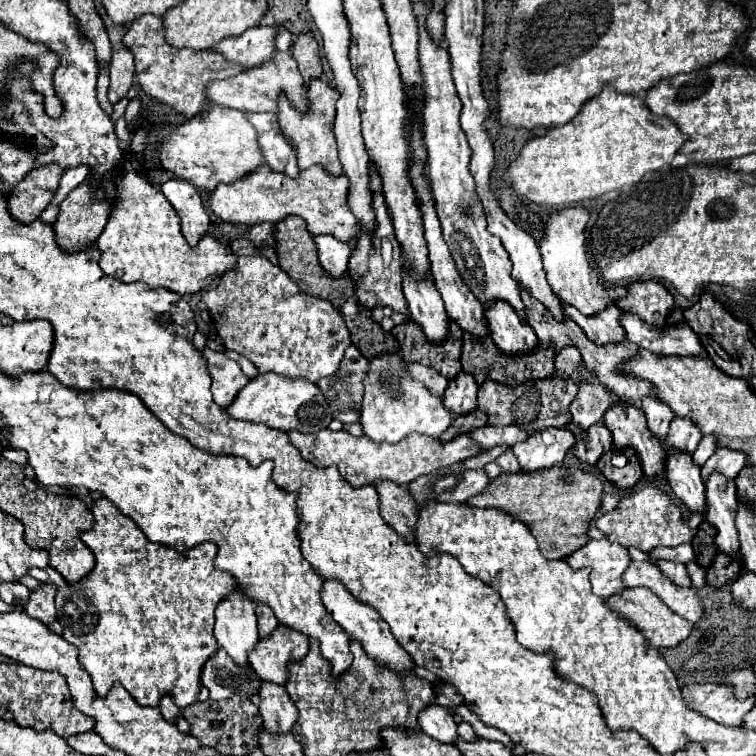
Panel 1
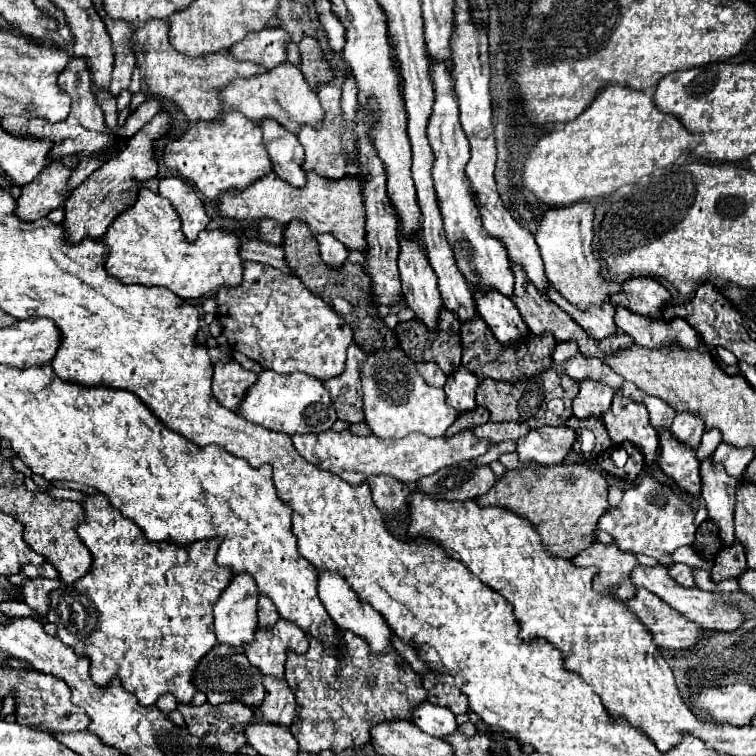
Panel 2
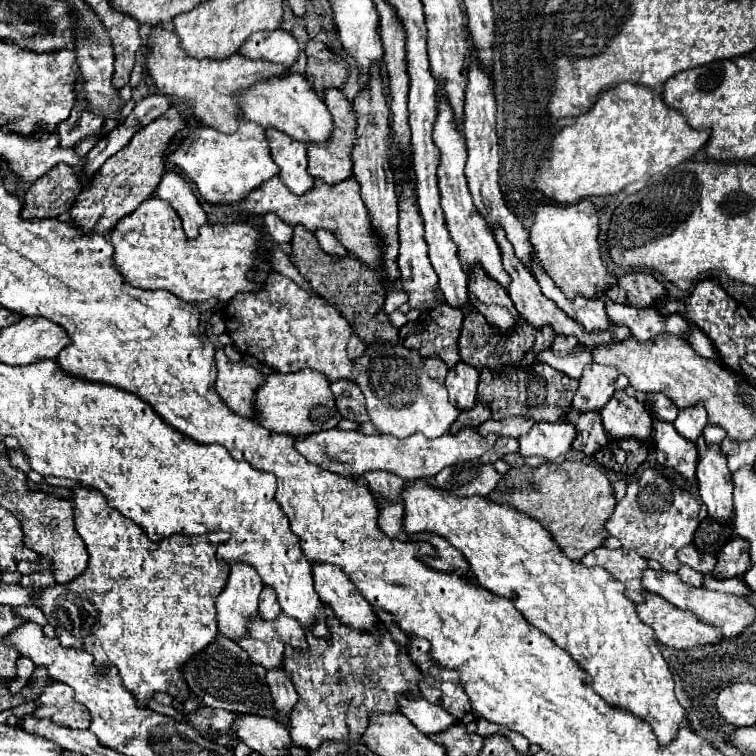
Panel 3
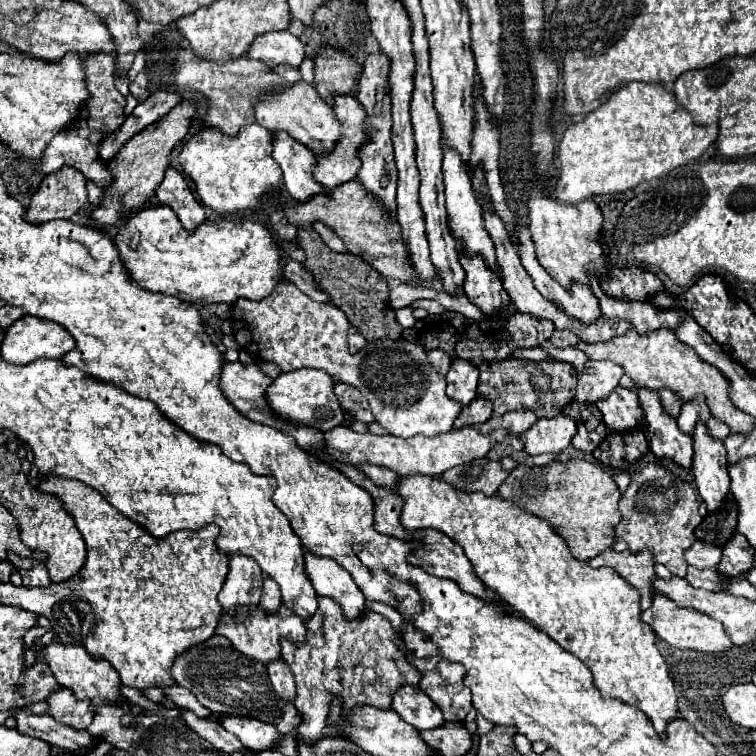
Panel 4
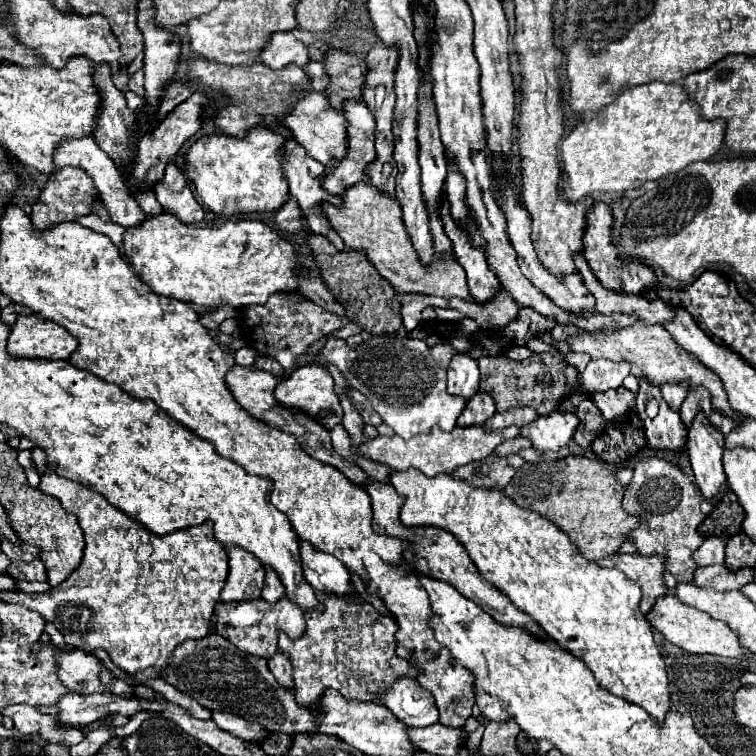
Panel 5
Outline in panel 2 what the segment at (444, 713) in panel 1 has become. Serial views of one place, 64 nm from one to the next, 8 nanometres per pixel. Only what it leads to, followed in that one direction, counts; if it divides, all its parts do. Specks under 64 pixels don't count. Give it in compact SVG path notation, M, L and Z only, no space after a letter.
M422 702L416 706L416 710L412 710L412 722L422 732L436 738L444 738L458 728L456 716L448 708L442 708L430 702Z

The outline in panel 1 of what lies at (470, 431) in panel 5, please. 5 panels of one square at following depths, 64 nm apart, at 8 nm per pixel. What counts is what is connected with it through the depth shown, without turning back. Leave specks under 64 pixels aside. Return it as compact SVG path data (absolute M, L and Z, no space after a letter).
M320 430L318 434L302 434L302 432L288 432L290 442L298 448L304 460L312 462L318 468L328 468L336 466L340 476L354 488L360 488L364 484L374 484L376 480L392 480L396 484L408 486L412 480L418 476L430 474L438 468L452 466L456 462L464 462L466 458L478 456L482 448L474 444L470 434L460 434L452 438L450 442L440 442L438 438L432 436L420 436L420 434L410 434L402 438L396 444L380 444L370 440L368 436L352 436L346 430L332 432L332 430Z

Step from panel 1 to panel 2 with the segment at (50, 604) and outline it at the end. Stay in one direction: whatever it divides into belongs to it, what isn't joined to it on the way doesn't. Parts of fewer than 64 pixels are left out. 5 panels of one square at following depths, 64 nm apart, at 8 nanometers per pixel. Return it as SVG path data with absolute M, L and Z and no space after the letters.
M30 578L22 584L22 594L24 594L24 602L36 610L42 620L46 618L48 612L48 592L56 590L60 586L58 580L50 580L50 578Z

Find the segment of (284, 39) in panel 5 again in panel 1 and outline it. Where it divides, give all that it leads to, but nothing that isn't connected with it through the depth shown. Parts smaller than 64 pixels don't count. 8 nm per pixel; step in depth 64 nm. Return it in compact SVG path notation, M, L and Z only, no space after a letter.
M256 26L252 30L246 30L240 38L226 38L224 42L218 42L214 48L224 58L230 58L230 62L252 68L272 60L276 52L274 40L276 40L276 28Z

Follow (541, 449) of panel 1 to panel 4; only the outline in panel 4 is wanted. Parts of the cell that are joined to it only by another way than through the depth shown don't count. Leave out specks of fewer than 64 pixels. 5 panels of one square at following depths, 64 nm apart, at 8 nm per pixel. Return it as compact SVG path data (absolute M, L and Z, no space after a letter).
M558 414L556 418L540 418L524 434L520 434L520 440L526 444L524 450L532 456L546 452L558 454L570 446L574 434L576 434L576 420Z

